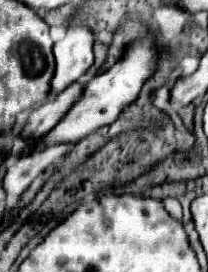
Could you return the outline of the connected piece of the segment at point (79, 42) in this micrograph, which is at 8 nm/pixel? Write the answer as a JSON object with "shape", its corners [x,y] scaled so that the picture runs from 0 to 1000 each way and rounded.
{"shape":[[[337,99],[317,129],[260,158],[269,261],[240,298],[250,342],[298,342],[327,313],[375,298],[452,232],[452,136],[423,99]]]}

